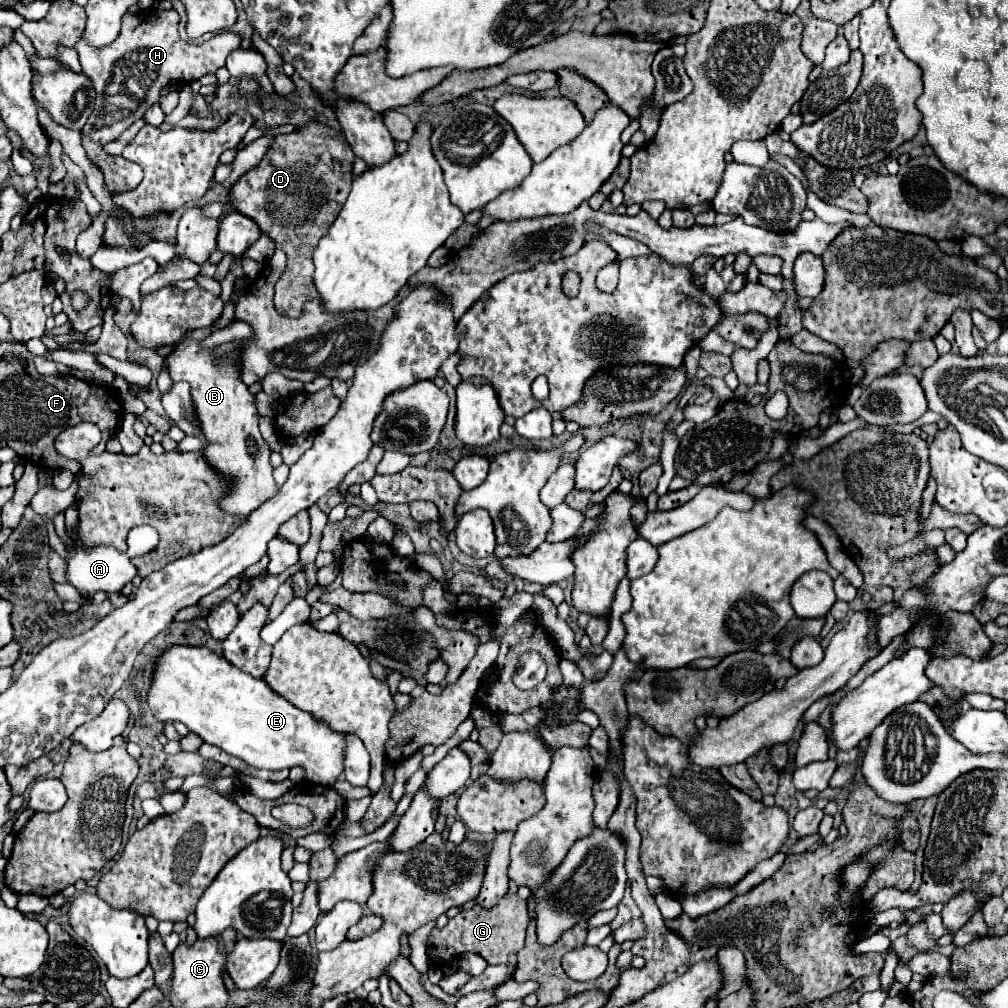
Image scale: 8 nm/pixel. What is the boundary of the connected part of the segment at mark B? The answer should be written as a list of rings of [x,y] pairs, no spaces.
[[[186,341],[166,359],[172,381],[190,383],[192,409],[196,413],[196,425],[206,439],[202,455],[210,467],[228,483],[226,495],[218,501],[228,515],[248,515],[270,499],[278,485],[272,477],[270,449],[258,431],[258,411],[254,407],[254,395],[240,379],[238,355],[228,355],[220,365],[214,365],[210,349],[202,349],[196,341]]]

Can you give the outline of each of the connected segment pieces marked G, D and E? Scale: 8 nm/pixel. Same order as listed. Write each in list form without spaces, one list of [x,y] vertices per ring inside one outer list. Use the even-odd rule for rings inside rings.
[[[506,893],[492,909],[484,909],[482,905],[476,905],[470,911],[452,917],[442,929],[432,929],[426,943],[428,949],[436,947],[440,951],[450,951],[450,955],[456,957],[460,953],[476,953],[488,965],[498,965],[498,963],[508,963],[508,955],[518,953],[524,947],[524,935],[528,923],[530,923],[530,915],[528,915],[526,901],[520,899],[516,893]]]
[[[318,121],[302,125],[298,133],[290,135],[276,135],[272,145],[268,147],[264,159],[258,163],[258,167],[250,169],[246,175],[242,175],[232,189],[228,191],[228,205],[250,217],[262,233],[266,233],[278,249],[282,249],[288,257],[284,275],[276,283],[276,295],[274,295],[274,305],[282,315],[288,317],[298,317],[302,311],[302,305],[310,299],[316,297],[312,275],[314,275],[314,263],[312,263],[312,253],[330,223],[336,219],[338,211],[342,209],[350,189],[352,189],[352,163],[354,163],[354,153],[350,145],[346,143],[346,137],[338,133],[336,129],[330,129]]]
[[[168,647],[156,659],[146,701],[158,721],[180,721],[206,743],[216,745],[258,769],[276,771],[302,765],[308,781],[326,787],[332,787],[344,771],[342,733],[314,721],[312,715],[274,693],[264,679],[246,675],[208,647]]]

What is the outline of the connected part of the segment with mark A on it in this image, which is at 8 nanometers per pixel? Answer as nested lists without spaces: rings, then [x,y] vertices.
[[[68,535],[72,539],[72,549],[66,547],[68,561],[66,561],[66,579],[72,587],[78,589],[78,593],[84,599],[84,605],[92,603],[92,595],[96,591],[106,591],[106,593],[120,593],[126,583],[130,583],[136,577],[136,567],[132,565],[130,557],[126,553],[120,553],[114,547],[108,545],[94,545],[86,547],[80,543],[78,535]]]

